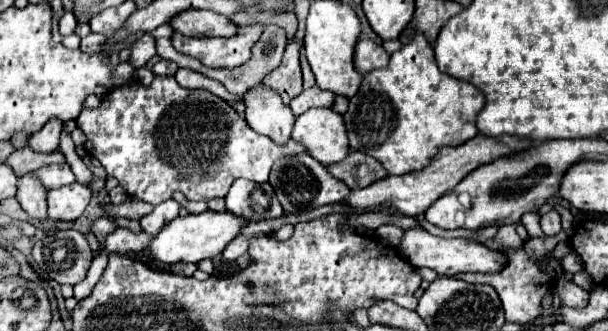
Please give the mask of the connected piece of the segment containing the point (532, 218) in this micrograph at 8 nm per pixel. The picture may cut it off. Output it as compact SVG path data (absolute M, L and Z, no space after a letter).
M535 211L535 213L525 213L525 215L521 217L521 223L525 225L525 229L529 231L531 237L541 237L541 235L543 235L543 231L541 231L541 227L539 227L539 211Z

